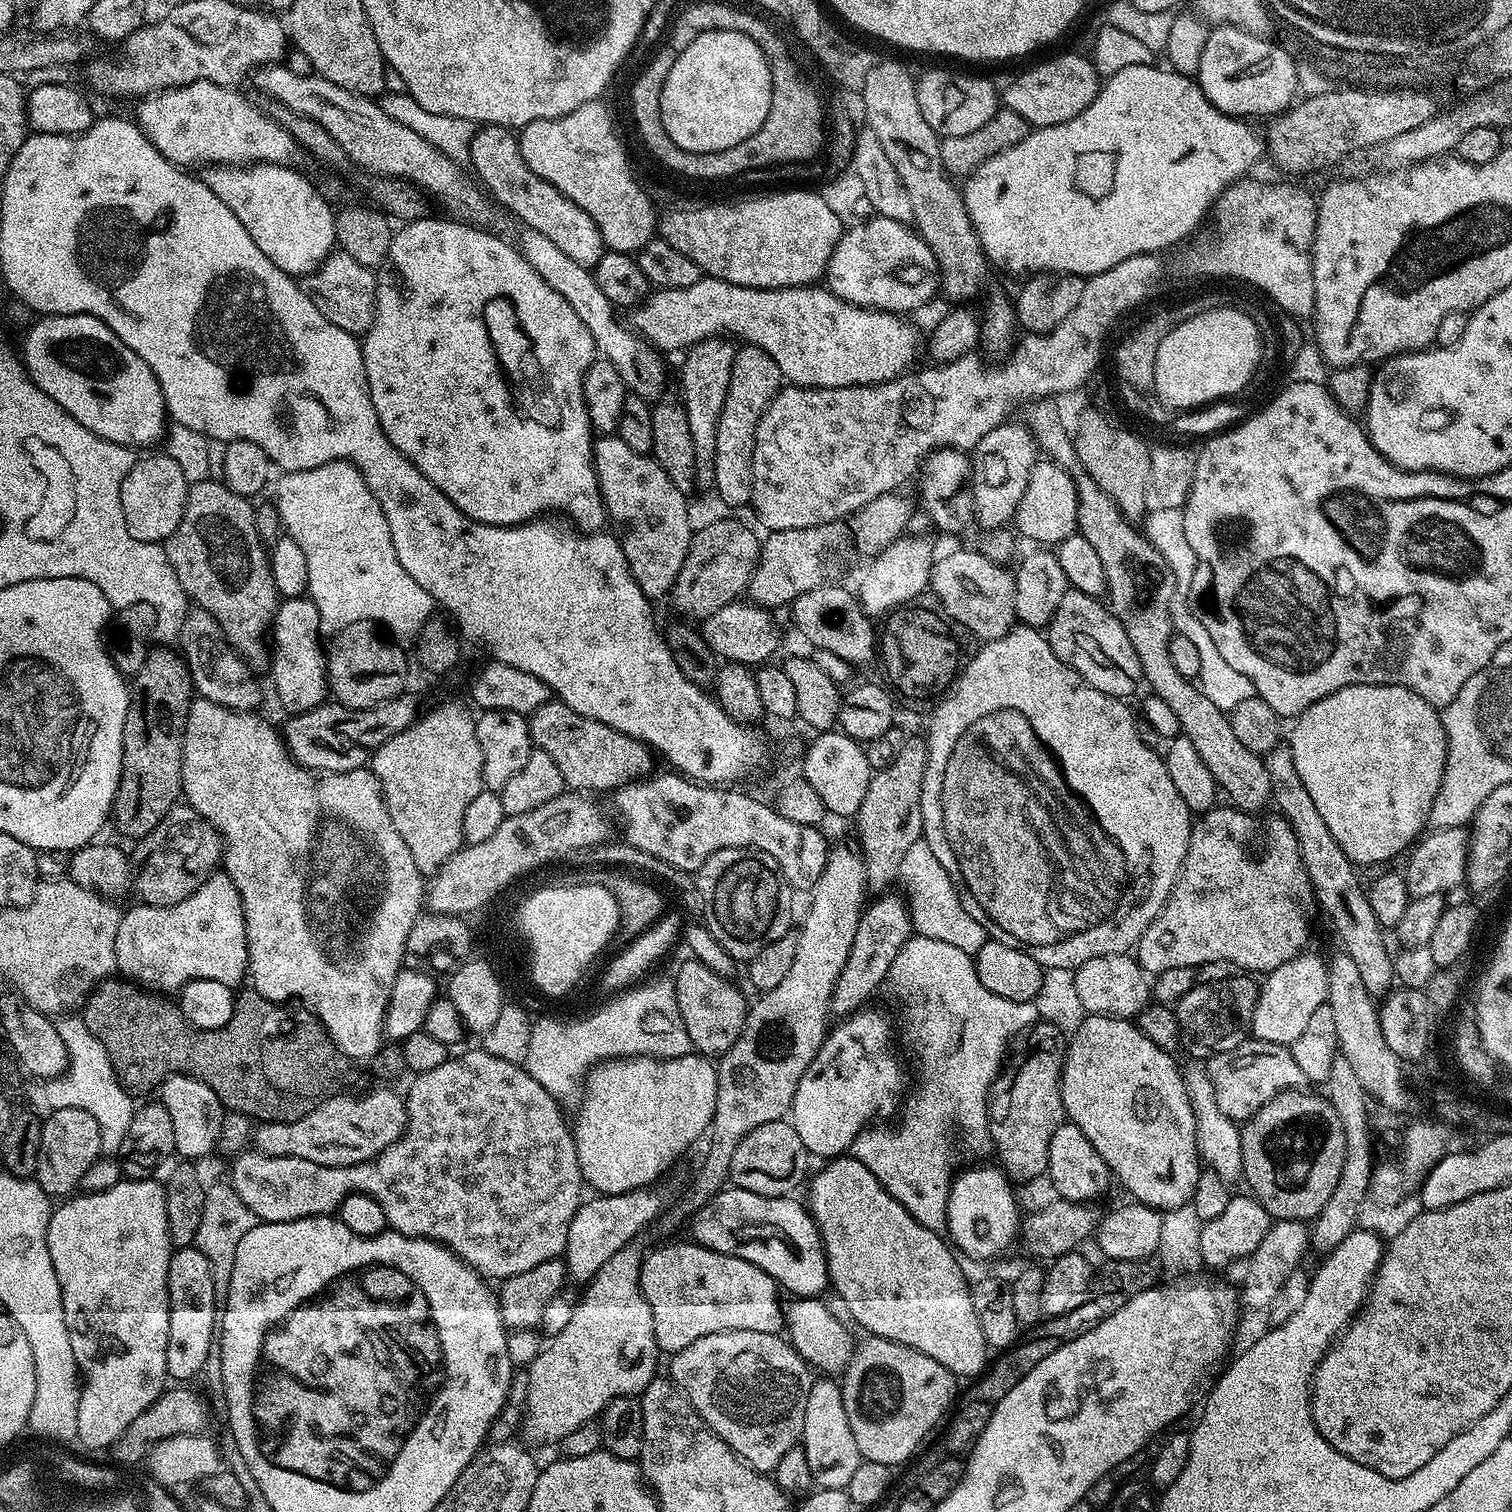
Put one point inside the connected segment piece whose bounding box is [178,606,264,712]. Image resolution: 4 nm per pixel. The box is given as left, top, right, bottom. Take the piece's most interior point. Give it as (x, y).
(217, 674)

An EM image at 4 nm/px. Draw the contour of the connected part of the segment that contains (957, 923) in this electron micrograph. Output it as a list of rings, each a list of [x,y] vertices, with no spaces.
[[[921,842],[906,850],[898,880],[901,885],[904,883],[902,892],[906,897],[908,913],[912,915],[913,929],[919,935],[938,938],[938,942],[950,942],[950,946],[958,946],[958,950],[971,957],[982,950],[984,943],[990,939],[988,932],[978,922],[974,922],[970,914],[966,914],[950,874],[944,869],[942,862],[934,858],[934,850],[930,850],[928,844]]]

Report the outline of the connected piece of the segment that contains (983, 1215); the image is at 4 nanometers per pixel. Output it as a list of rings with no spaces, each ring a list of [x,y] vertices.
[[[992,1164],[957,1171],[948,1191],[947,1235],[951,1243],[972,1260],[992,1260],[1002,1255],[1015,1240],[1017,1243],[1022,1232],[1022,1211],[1016,1205],[1013,1181],[1003,1168]]]

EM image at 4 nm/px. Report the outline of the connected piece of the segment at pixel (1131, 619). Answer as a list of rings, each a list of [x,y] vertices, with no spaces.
[[[1045,398],[1027,405],[1028,420],[1026,427],[1036,438],[1039,451],[1049,460],[1061,464],[1074,478],[1078,494],[1079,535],[1094,546],[1098,559],[1102,561],[1102,570],[1106,570],[1107,603],[1112,613],[1122,622],[1138,662],[1142,662],[1145,685],[1149,684],[1151,695],[1162,698],[1174,714],[1178,714],[1180,731],[1194,742],[1202,762],[1214,774],[1216,787],[1229,796],[1231,807],[1253,814],[1267,809],[1271,801],[1270,774],[1267,772],[1265,757],[1258,752],[1246,750],[1242,742],[1234,735],[1232,721],[1221,708],[1214,706],[1210,698],[1200,691],[1193,681],[1187,680],[1178,670],[1174,670],[1174,661],[1170,658],[1170,638],[1174,635],[1170,602],[1174,602],[1176,573],[1162,558],[1162,554],[1147,539],[1144,532],[1133,521],[1125,518],[1118,506],[1106,494],[1076,458],[1076,445],[1070,432],[1063,428],[1058,420],[1058,411],[1053,401]]]

